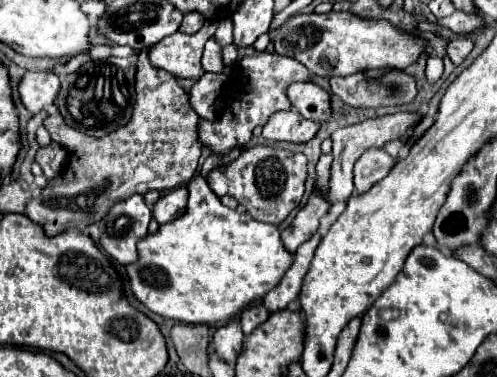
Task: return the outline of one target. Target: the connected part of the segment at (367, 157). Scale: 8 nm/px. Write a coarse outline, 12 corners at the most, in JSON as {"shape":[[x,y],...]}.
{"shape":[[378,147],[366,149],[354,165],[354,187],[366,193],[394,167]]}

